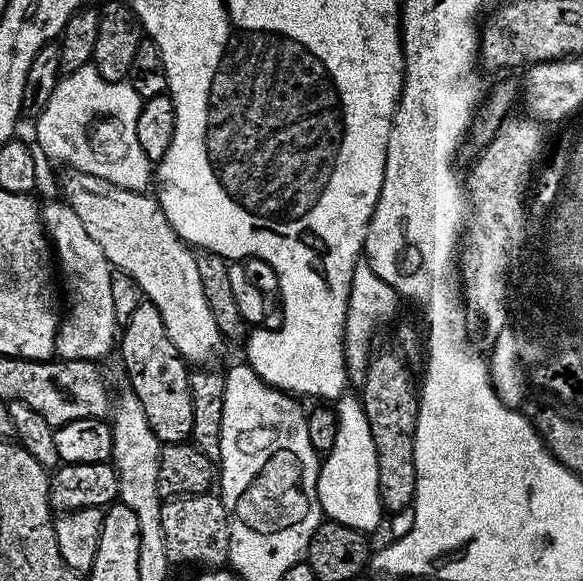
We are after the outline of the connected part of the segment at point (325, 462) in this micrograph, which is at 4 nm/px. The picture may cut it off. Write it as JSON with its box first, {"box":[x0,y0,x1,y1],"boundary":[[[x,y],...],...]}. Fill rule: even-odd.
{"box":[317,394,385,532],"boundary":[[[347,394],[337,405],[339,427],[337,428],[337,444],[322,459],[317,480],[317,496],[324,515],[332,522],[340,522],[354,530],[372,532],[385,517],[383,501],[379,498],[377,484],[377,452],[373,448],[373,432],[369,432],[369,420],[363,411],[363,403],[358,397]]]}

